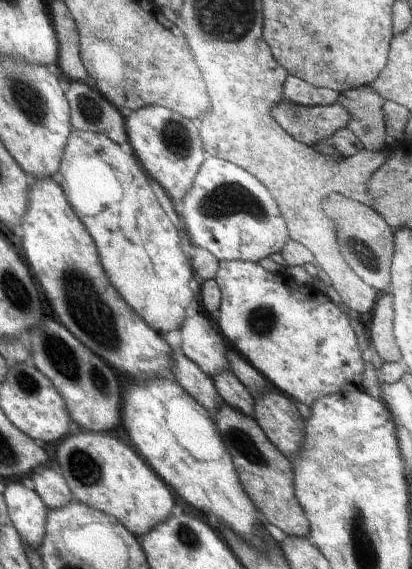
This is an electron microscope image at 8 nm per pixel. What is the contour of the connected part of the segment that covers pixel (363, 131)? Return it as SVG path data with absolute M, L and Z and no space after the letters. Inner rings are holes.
M371 85L346 90L340 93L337 100L350 114L346 128L360 139L364 149L372 152L386 147L386 125L382 114L384 101L372 90Z

